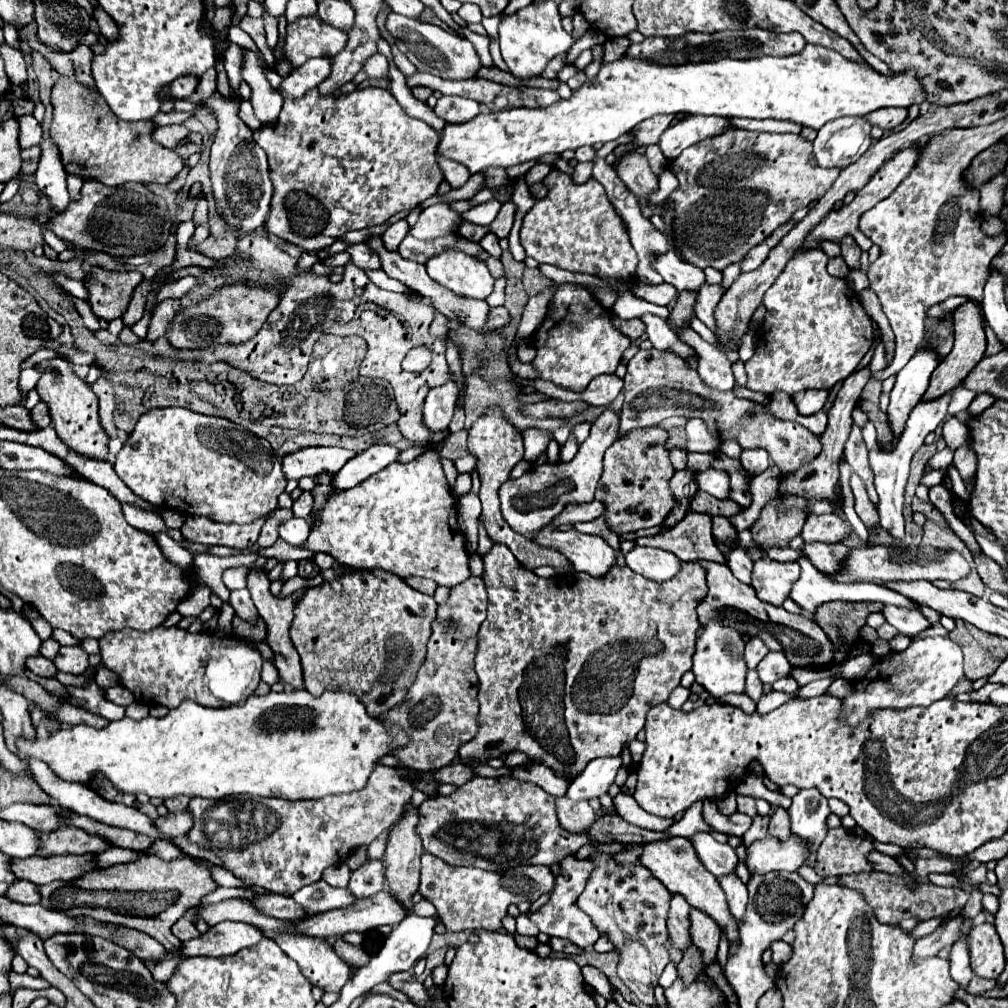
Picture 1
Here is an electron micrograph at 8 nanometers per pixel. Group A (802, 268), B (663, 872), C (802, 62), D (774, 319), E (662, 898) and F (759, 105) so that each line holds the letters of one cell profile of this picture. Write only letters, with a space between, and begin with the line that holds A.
A D
B
C F
E

